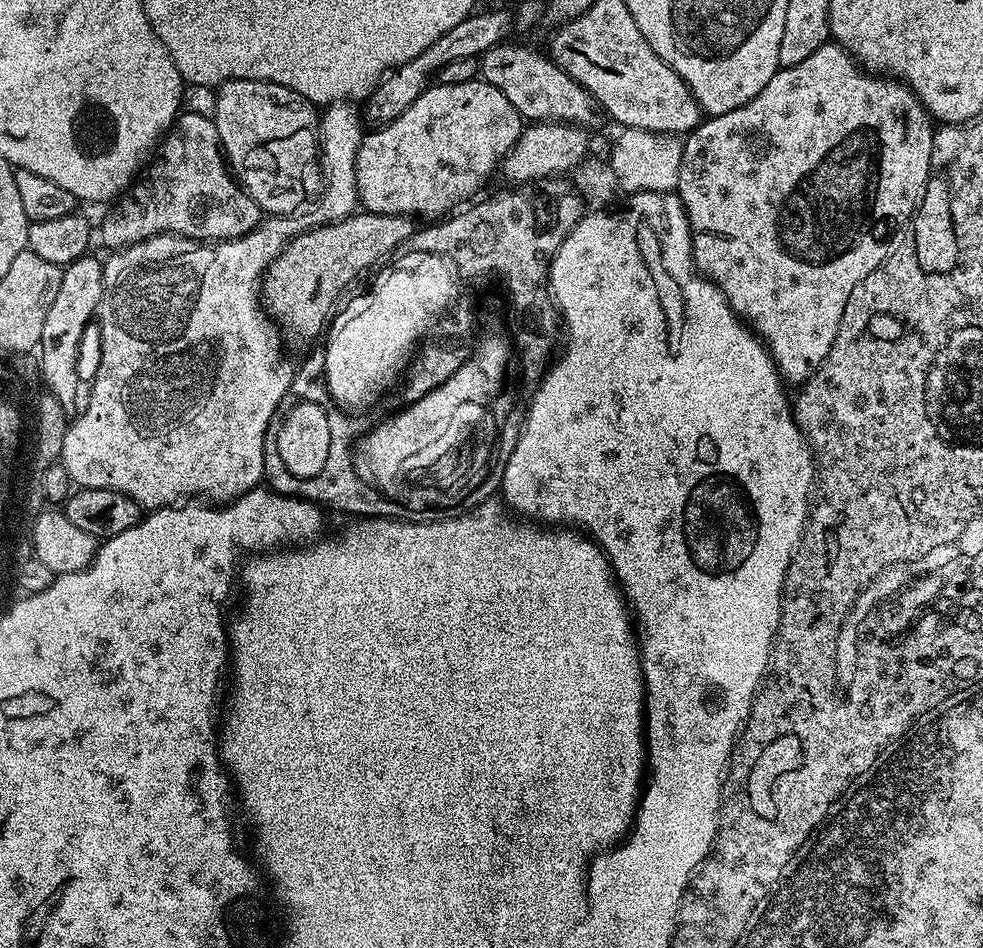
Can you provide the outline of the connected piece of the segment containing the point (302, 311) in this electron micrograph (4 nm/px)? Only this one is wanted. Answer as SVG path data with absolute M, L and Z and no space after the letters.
M367 210L357 211L343 220L318 225L299 232L272 259L262 277L262 307L285 337L312 340L325 331L340 291L359 272L371 264L379 265L387 252L395 253L399 244L407 245L414 231L410 216L395 216Z

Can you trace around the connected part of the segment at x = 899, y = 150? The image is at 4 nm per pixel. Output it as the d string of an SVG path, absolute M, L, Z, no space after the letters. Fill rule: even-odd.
M829 42L814 50L814 54L793 68L781 67L774 78L762 86L758 95L750 102L738 106L738 110L701 119L700 125L683 137L681 164L674 191L682 202L684 213L688 215L696 271L720 287L736 315L764 341L764 347L772 355L777 372L789 385L803 385L804 381L816 373L818 366L822 366L826 354L830 354L830 346L834 346L834 338L842 322L842 310L846 310L846 302L850 302L854 286L858 286L858 282L862 282L870 270L877 268L888 257L888 239L892 235L895 237L898 229L912 219L912 213L919 206L928 185L933 131L932 117L907 84L895 78L869 74L848 55L845 48Z

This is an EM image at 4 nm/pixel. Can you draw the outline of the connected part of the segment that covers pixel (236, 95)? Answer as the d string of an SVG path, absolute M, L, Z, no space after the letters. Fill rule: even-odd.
M228 80L216 92L214 119L220 146L241 188L260 208L261 213L279 218L292 214L305 200L304 175L318 156L318 112L312 101L286 86L265 80Z

